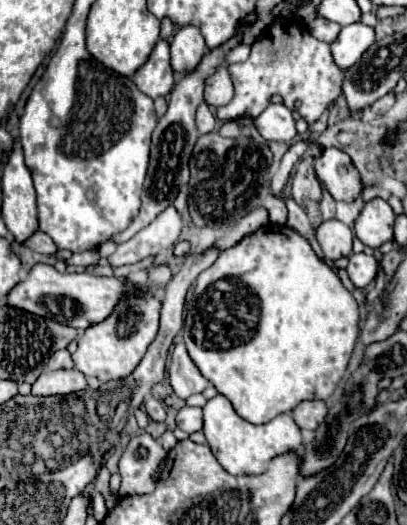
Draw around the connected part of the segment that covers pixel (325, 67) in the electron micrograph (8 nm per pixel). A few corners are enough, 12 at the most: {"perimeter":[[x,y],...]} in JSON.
{"perimeter":[[276,18],[230,64],[220,120],[256,118],[272,94],[314,124],[342,94],[330,46]]}

